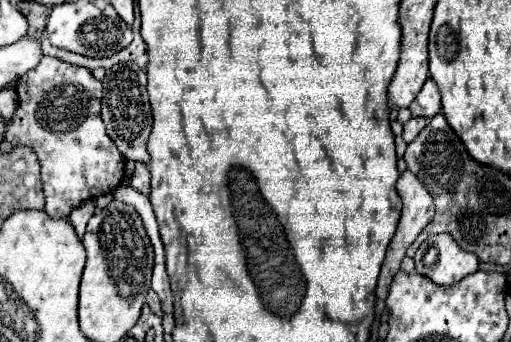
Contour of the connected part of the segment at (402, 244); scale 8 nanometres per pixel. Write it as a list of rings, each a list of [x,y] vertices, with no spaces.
[[[404,171],[404,173],[400,175],[396,189],[398,189],[398,195],[400,195],[400,199],[402,199],[402,211],[400,211],[400,219],[398,219],[396,233],[394,233],[390,245],[388,245],[386,259],[384,259],[384,263],[382,263],[382,271],[380,271],[380,277],[378,277],[378,285],[376,285],[376,291],[374,291],[378,299],[386,299],[388,289],[390,289],[390,283],[392,283],[392,277],[400,271],[400,263],[402,263],[402,259],[404,259],[404,255],[406,255],[408,245],[420,235],[420,231],[422,231],[422,229],[432,221],[432,217],[434,217],[434,201],[432,201],[432,197],[430,197],[430,193],[422,187],[422,183],[420,183],[410,171]]]

